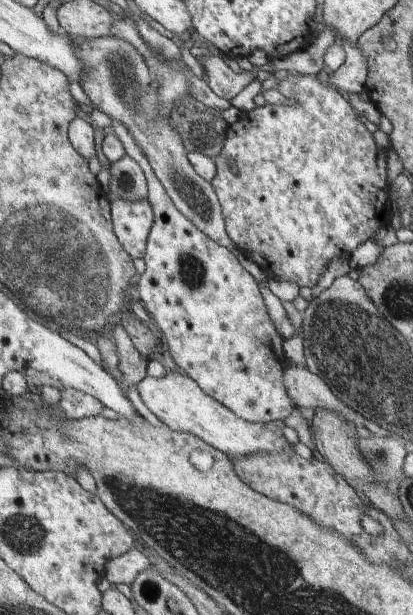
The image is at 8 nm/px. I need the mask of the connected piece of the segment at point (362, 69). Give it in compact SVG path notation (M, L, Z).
M344 39L340 41L340 44L345 51L345 61L338 71L330 73L330 85L336 87L344 95L347 95L348 92L358 94L366 92L368 57L364 55L364 51L358 43L352 45Z

